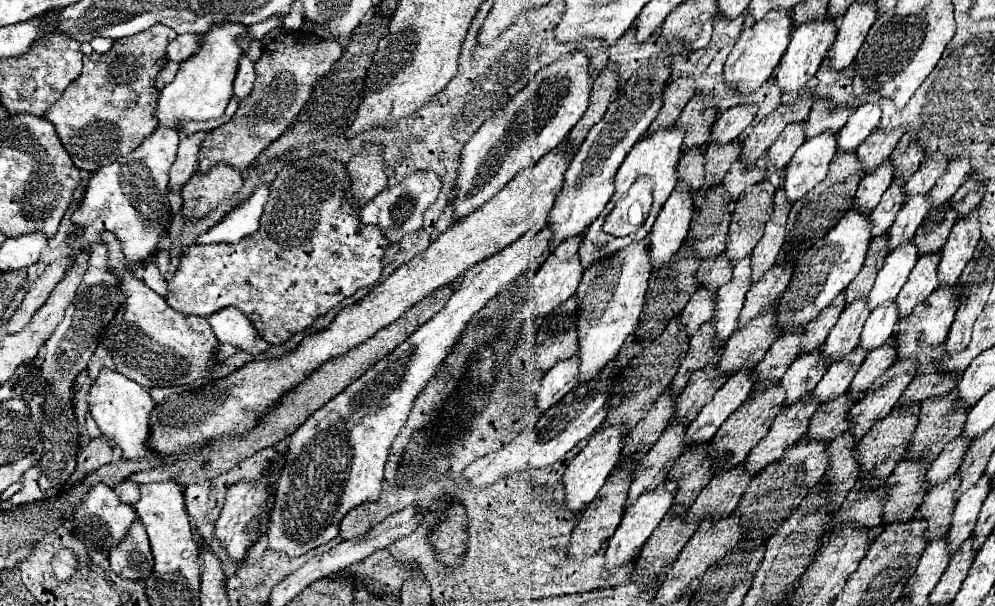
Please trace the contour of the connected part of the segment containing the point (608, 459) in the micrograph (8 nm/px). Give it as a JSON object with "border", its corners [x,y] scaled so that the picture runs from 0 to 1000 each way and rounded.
{"border":[[[624,703],[624,706],[608,706],[602,710],[600,716],[596,716],[596,723],[592,726],[592,733],[572,762],[568,782],[566,782],[566,805],[568,805],[568,825],[566,825],[566,842],[570,848],[582,848],[586,838],[590,838],[596,822],[600,818],[600,812],[604,809],[604,802],[608,799],[612,779],[618,772],[620,759],[622,759],[622,746],[626,739],[626,723],[632,713]]]}

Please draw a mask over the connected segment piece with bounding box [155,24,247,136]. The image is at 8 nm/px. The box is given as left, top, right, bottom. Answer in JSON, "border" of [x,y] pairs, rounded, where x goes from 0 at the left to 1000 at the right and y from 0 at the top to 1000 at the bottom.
{"border":[[[216,40],[208,56],[202,56],[202,86],[192,92],[190,99],[182,102],[182,112],[176,125],[176,132],[172,139],[168,139],[162,155],[160,155],[160,165],[158,165],[158,182],[156,182],[156,195],[158,195],[158,208],[160,211],[170,211],[170,215],[176,215],[178,221],[184,224],[182,218],[182,201],[210,201],[210,198],[218,198],[226,188],[226,178],[234,158],[234,132],[236,132],[236,122],[238,122],[238,106],[240,106],[240,92],[244,89],[244,83],[238,76],[236,63],[240,56],[246,56],[248,53],[248,43],[242,43],[242,40]]]}

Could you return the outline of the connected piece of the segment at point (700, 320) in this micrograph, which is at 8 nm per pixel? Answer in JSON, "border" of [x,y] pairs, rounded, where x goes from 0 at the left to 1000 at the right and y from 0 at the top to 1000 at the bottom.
{"border":[[[703,475],[690,498],[688,512],[682,521],[682,535],[690,554],[696,554],[705,541],[705,535],[709,535],[717,521],[717,492],[719,482]]]}

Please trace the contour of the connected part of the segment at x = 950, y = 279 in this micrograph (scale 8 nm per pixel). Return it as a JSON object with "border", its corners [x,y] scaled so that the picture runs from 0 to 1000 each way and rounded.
{"border":[[[976,350],[972,360],[964,363],[952,399],[946,409],[946,429],[942,439],[942,462],[944,472],[956,472],[964,462],[970,436],[976,429],[984,393],[982,373],[982,350]]]}

